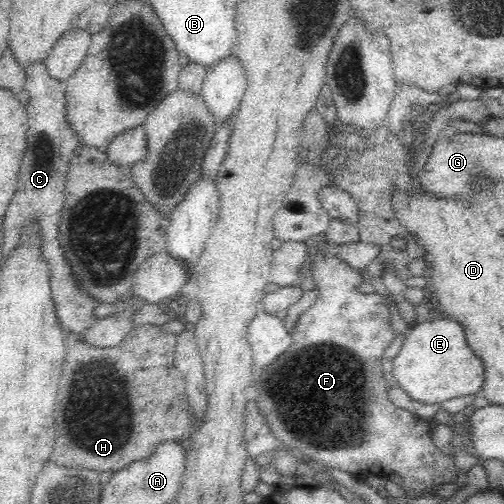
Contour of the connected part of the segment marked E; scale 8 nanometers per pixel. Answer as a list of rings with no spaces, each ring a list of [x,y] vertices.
[[[442,315],[413,325],[399,354],[386,367],[393,374],[391,384],[399,386],[412,400],[422,404],[440,404],[467,394],[480,395],[484,382],[484,365],[468,347],[464,327]]]

